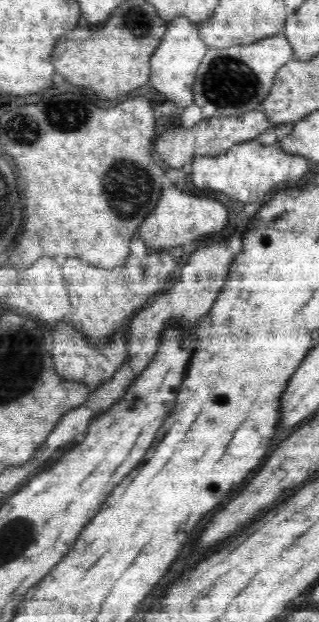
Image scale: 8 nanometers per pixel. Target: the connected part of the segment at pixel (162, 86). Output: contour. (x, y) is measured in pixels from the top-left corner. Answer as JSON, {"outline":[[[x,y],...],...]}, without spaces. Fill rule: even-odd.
{"outline":[[[175,16],[175,20],[168,24],[159,48],[156,48],[155,54],[151,56],[149,86],[155,87],[166,100],[170,100],[177,107],[187,108],[194,101],[193,84],[196,72],[208,50],[206,42],[200,36],[198,26],[187,17]]]}

